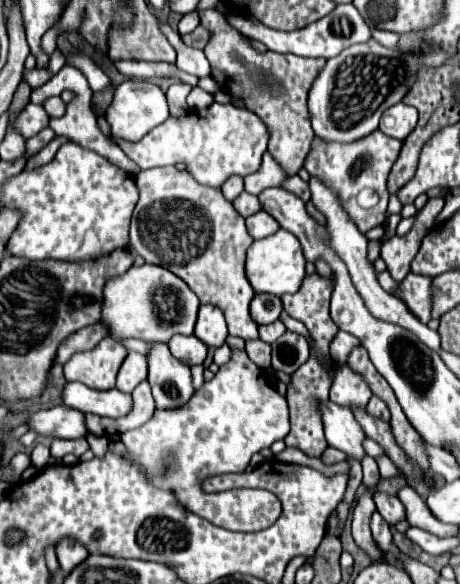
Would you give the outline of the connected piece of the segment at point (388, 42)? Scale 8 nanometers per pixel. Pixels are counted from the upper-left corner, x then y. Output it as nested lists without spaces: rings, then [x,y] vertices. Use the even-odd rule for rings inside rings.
[[[375,29],[373,31],[373,39],[377,39],[381,45],[385,47],[395,47],[399,43],[399,35],[397,33],[389,33],[389,31],[379,31]]]

